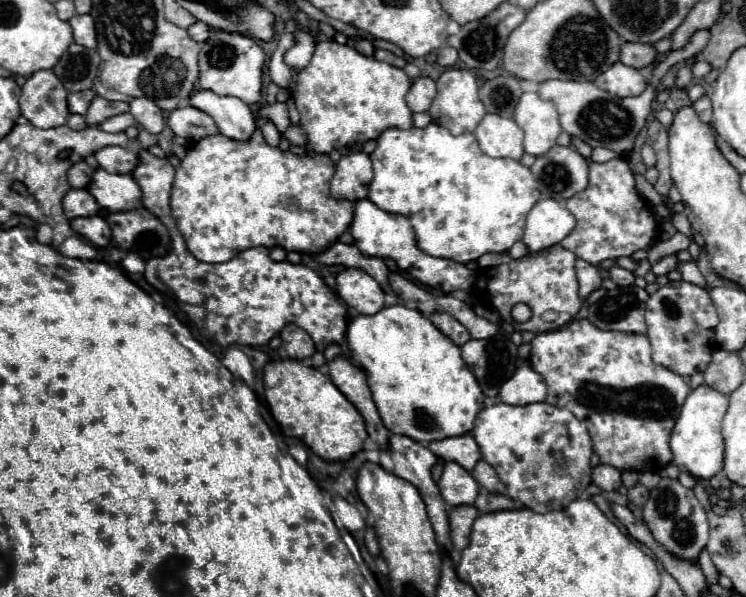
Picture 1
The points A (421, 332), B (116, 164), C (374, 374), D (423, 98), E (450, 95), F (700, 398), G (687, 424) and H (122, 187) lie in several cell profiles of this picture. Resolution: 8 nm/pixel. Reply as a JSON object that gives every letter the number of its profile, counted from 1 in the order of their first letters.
{"A":1,"B":2,"C":1,"D":3,"E":4,"F":5,"G":5,"H":6}

